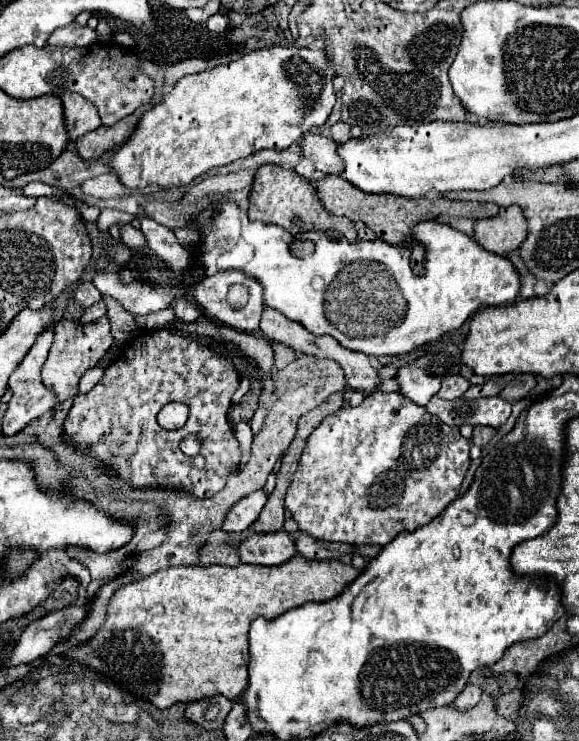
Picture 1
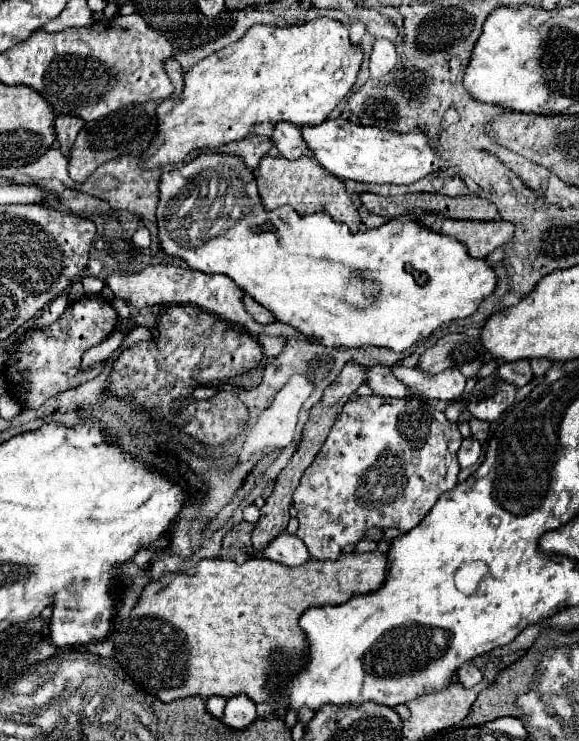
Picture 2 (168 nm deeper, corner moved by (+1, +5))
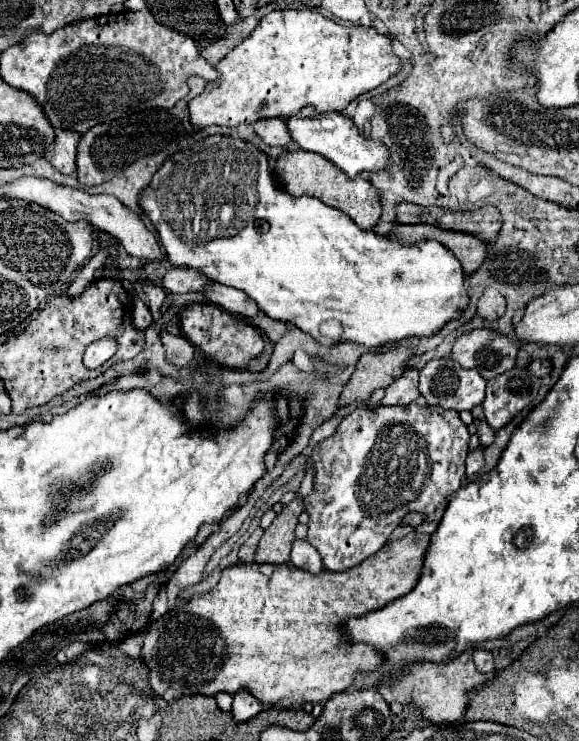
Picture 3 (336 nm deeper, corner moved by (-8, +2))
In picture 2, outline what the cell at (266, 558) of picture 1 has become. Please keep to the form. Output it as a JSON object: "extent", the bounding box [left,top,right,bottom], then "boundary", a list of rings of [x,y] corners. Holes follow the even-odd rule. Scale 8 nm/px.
{"extent":[259,533,309,567],"boundary":[[[289,533],[277,535],[265,549],[261,549],[259,555],[265,559],[271,559],[271,561],[289,565],[289,567],[301,565],[309,559],[309,553],[307,553],[303,541],[299,541],[297,535],[289,535]]]}

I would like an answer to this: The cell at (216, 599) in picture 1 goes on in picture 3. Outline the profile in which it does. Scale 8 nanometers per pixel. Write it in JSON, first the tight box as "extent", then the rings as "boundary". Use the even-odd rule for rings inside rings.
{"extent":[142,532,430,706],"boundary":[[[412,532],[400,540],[388,542],[386,548],[380,548],[374,556],[344,572],[322,570],[320,574],[310,574],[292,564],[274,566],[256,562],[228,568],[222,572],[222,578],[212,592],[194,596],[188,604],[166,612],[146,632],[142,660],[150,670],[154,692],[170,702],[186,694],[234,694],[242,686],[250,688],[252,696],[262,704],[276,704],[284,699],[290,699],[294,706],[298,702],[326,702],[340,690],[350,688],[360,674],[378,672],[378,668],[382,668],[384,654],[370,644],[350,642],[344,634],[346,620],[380,610],[388,602],[408,594],[420,578],[428,544],[430,534],[420,536]]]}

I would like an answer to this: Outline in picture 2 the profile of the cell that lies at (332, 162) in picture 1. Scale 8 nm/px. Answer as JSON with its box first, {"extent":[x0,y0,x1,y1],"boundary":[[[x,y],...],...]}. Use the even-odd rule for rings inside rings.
{"extent":[271,123,313,159],"boundary":[[[281,123],[273,131],[271,141],[277,145],[281,155],[285,159],[297,159],[297,157],[313,157],[313,151],[307,147],[303,135],[303,127],[293,125],[293,123]]]}

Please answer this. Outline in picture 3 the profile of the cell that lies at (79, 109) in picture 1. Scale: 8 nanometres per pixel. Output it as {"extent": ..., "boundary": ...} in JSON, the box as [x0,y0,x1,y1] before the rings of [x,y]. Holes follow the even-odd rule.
{"extent":[50,130,80,174],"boundary":[[[58,130],[54,140],[54,156],[50,164],[62,172],[62,174],[74,174],[76,172],[76,144],[80,140],[80,134]]]}

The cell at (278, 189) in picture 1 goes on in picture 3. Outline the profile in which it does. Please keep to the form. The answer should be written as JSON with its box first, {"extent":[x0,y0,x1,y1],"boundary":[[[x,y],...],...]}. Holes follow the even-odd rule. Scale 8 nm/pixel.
{"extent":[274,150,382,230],"boundary":[[[296,150],[296,152],[284,152],[274,166],[274,174],[280,182],[280,186],[290,192],[292,196],[300,196],[302,192],[310,192],[314,196],[318,196],[324,204],[334,206],[338,210],[342,210],[346,216],[350,216],[362,230],[372,230],[382,214],[382,204],[380,204],[380,194],[378,188],[366,178],[366,176],[346,176],[344,172],[340,172],[340,168],[336,164],[332,164],[330,160],[326,160],[320,154],[314,152],[306,152],[306,150]]]}

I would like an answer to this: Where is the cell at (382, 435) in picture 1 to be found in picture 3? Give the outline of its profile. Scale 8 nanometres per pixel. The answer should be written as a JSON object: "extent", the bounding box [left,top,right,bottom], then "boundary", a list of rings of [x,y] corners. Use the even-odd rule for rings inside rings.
{"extent":[304,400,470,572],"boundary":[[[416,400],[408,406],[376,406],[376,408],[366,408],[366,410],[354,410],[352,414],[348,414],[336,428],[336,432],[318,442],[314,446],[314,452],[312,452],[312,462],[314,462],[314,492],[304,498],[304,506],[306,506],[306,512],[310,516],[308,520],[308,542],[320,552],[322,560],[324,560],[324,566],[326,570],[332,570],[332,572],[342,572],[342,570],[348,570],[352,566],[358,566],[364,558],[372,556],[374,552],[378,552],[390,538],[390,534],[394,532],[396,526],[400,526],[400,518],[404,518],[408,512],[422,512],[422,514],[432,514],[436,510],[436,506],[440,506],[444,502],[446,496],[454,494],[460,486],[462,486],[462,480],[464,480],[464,460],[466,460],[466,454],[468,454],[468,440],[470,440],[470,434],[468,434],[468,428],[466,424],[460,420],[458,412],[446,412],[442,408],[430,408],[430,404],[426,404],[426,400]]]}

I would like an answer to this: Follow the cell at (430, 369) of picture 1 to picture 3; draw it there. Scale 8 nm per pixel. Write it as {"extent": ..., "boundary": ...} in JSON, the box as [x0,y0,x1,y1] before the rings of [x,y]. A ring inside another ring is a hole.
{"extent":[452,328,520,380],"boundary":[[[478,328],[462,334],[452,350],[452,358],[464,368],[476,368],[484,380],[492,380],[514,368],[520,342],[498,334],[496,330]]]}

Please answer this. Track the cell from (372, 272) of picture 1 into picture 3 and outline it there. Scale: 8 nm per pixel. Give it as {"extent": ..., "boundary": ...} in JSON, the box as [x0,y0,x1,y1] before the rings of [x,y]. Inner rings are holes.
{"extent":[138,134,468,346],"boundary":[[[214,134],[214,136],[206,136],[198,142],[194,142],[192,146],[172,154],[170,158],[166,158],[162,162],[162,166],[158,168],[158,172],[154,174],[150,184],[140,192],[138,204],[140,204],[142,212],[154,224],[154,228],[160,236],[160,244],[166,250],[166,256],[172,264],[182,266],[182,268],[184,266],[194,268],[194,270],[202,272],[204,276],[210,276],[210,280],[214,280],[214,282],[242,290],[248,298],[252,298],[258,304],[258,308],[268,318],[280,320],[280,322],[292,322],[300,330],[312,334],[320,344],[326,344],[326,346],[346,342],[346,340],[356,342],[356,344],[366,344],[366,346],[382,346],[382,344],[392,344],[392,342],[398,342],[398,340],[410,338],[410,336],[432,336],[448,320],[458,318],[468,304],[468,288],[464,286],[466,274],[462,272],[456,256],[452,252],[446,252],[446,248],[442,248],[442,244],[438,244],[434,240],[432,242],[426,240],[426,242],[414,244],[414,246],[400,246],[396,240],[390,240],[386,236],[378,236],[372,230],[360,230],[344,212],[326,206],[316,196],[302,194],[302,196],[292,198],[288,192],[284,192],[284,188],[280,188],[274,182],[266,156],[256,146],[246,144],[244,140],[238,140],[238,138]],[[254,158],[258,162],[258,204],[256,206],[254,206]]]}

